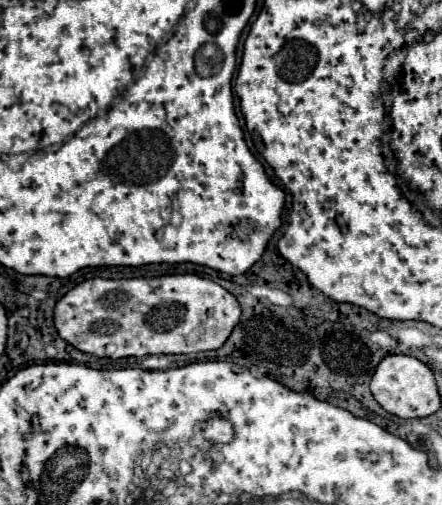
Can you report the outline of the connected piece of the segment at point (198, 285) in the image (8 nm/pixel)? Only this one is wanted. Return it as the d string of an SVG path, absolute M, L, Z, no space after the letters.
M194 273L156 278L88 279L68 291L54 309L54 325L64 341L94 357L144 357L168 353L200 353L218 349L240 321L240 303L222 285Z

